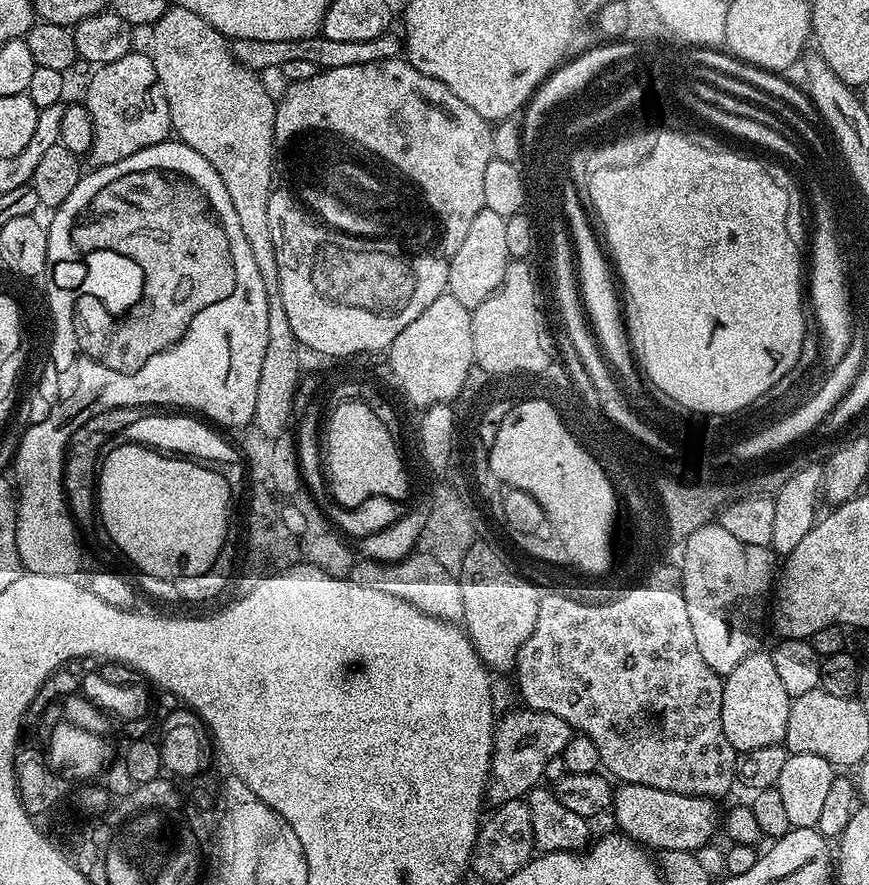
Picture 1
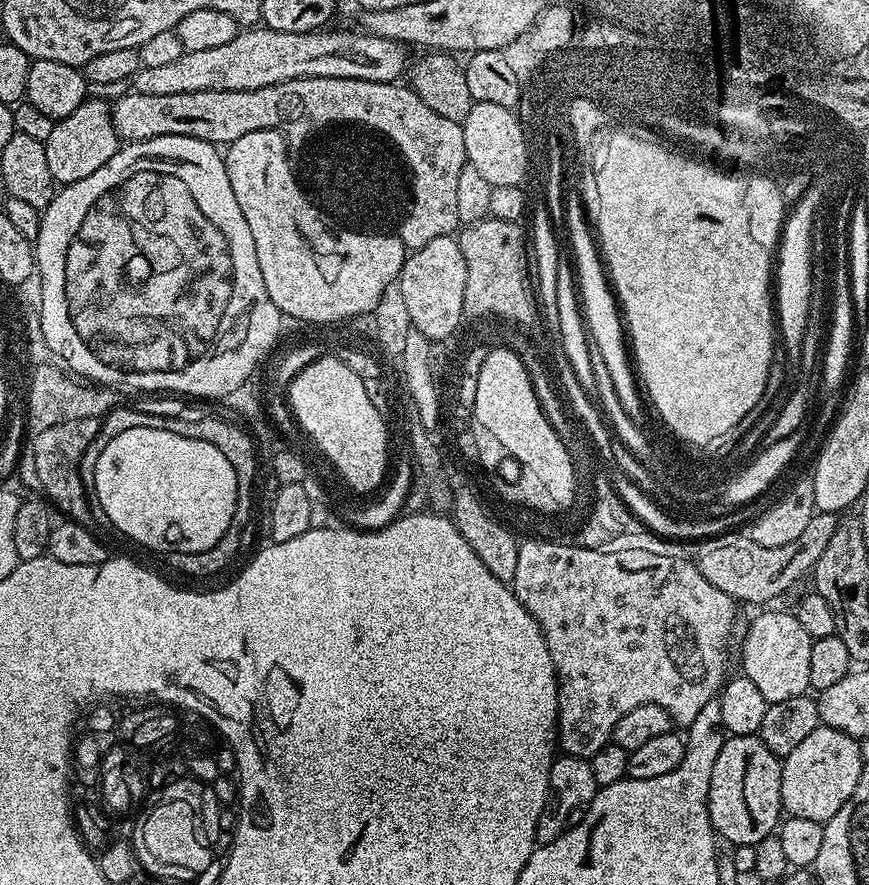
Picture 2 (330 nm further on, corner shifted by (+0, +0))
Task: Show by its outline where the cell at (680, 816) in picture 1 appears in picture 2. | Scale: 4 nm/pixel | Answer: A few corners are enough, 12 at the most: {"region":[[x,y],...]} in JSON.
{"region":[[728,736],[710,774],[712,830],[755,846],[782,820],[781,757]]}

